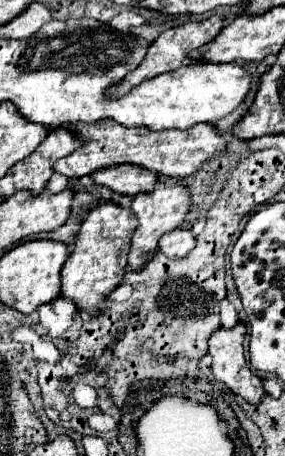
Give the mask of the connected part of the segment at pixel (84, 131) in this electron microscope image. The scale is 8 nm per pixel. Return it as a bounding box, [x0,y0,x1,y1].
[53,119,227,179]

